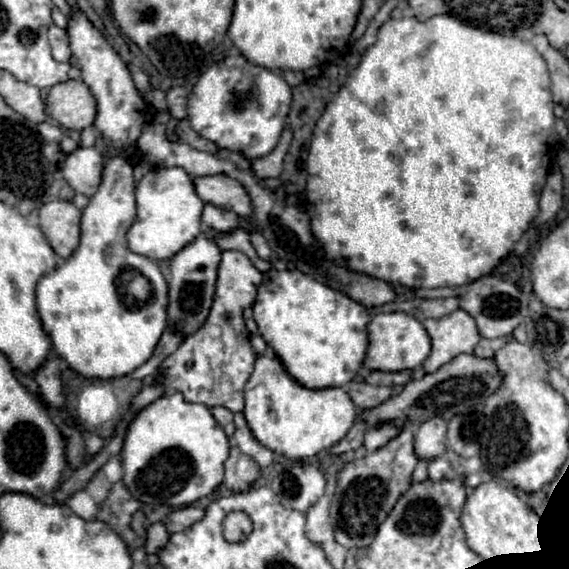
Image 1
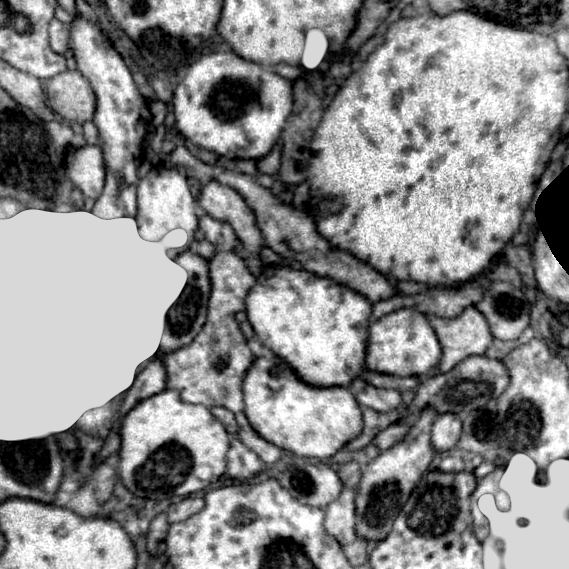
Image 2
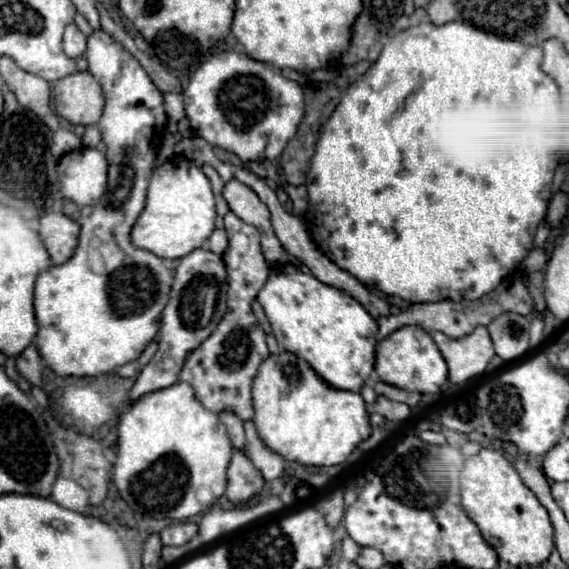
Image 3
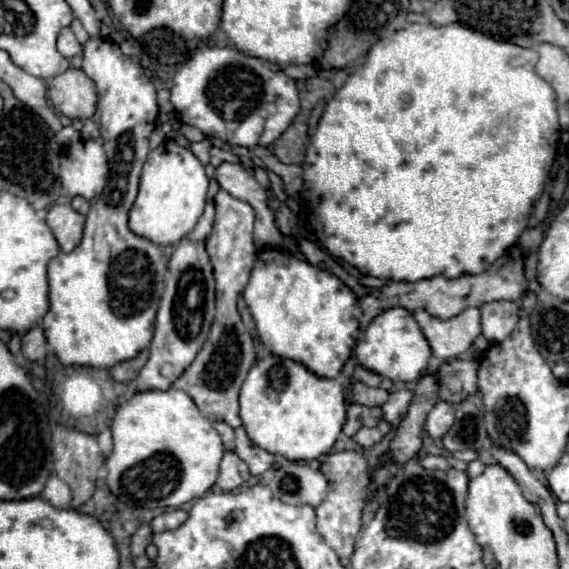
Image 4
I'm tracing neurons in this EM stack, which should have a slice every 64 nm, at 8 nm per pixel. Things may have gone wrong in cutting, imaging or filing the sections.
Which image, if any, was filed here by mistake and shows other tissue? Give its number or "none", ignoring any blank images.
none

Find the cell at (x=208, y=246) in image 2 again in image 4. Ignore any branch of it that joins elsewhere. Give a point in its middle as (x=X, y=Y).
(x=205, y=223)

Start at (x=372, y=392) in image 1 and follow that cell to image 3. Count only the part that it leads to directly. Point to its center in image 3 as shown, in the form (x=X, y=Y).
(x=384, y=406)

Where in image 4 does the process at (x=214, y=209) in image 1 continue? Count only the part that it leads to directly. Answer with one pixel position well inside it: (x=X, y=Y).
(x=215, y=381)

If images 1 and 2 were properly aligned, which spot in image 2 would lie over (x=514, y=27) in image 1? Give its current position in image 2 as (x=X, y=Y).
(x=535, y=24)

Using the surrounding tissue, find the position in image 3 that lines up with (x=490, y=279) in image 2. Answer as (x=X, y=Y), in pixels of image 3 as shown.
(x=498, y=302)

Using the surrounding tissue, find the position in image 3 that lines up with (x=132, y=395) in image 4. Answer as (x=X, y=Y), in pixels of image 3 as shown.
(x=133, y=394)

